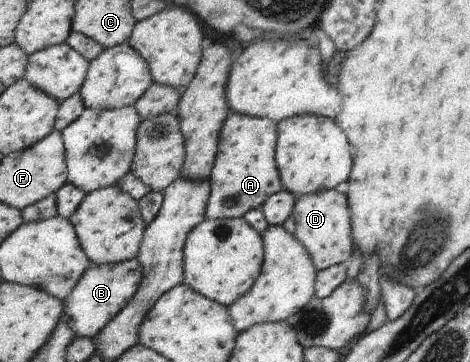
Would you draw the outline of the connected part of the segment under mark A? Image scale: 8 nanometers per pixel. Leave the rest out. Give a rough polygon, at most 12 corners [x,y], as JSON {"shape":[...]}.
{"shape":[[231,112],[207,219],[244,218],[285,190],[277,123]]}

